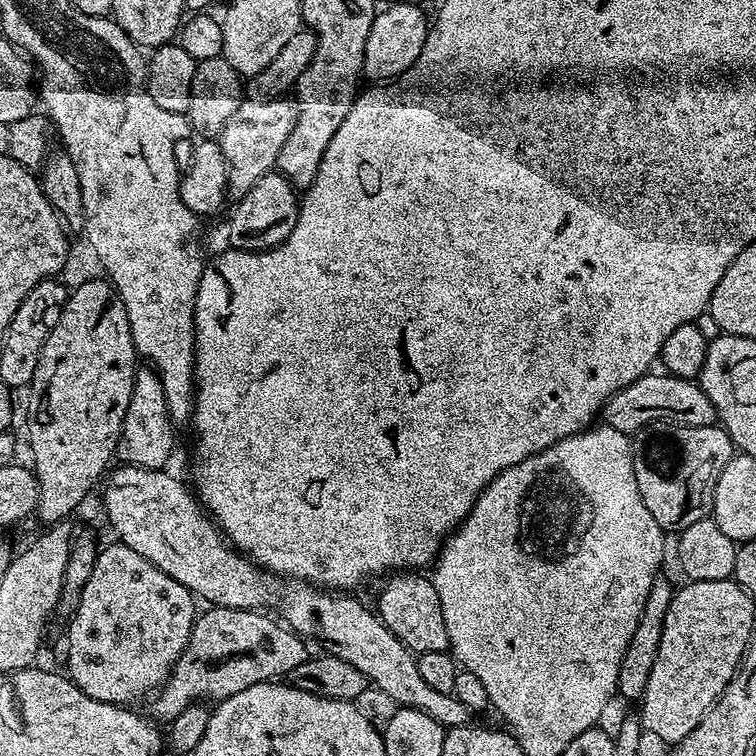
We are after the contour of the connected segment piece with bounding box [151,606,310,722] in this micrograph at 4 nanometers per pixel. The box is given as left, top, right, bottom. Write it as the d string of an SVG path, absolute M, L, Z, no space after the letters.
M212 606L207 610L209 612L201 611L197 615L196 624L192 627L190 638L186 642L178 662L172 668L171 676L168 677L164 687L155 693L156 701L152 704L153 713L151 712L151 715L157 721L171 722L174 718L178 718L178 714L182 714L182 710L203 700L219 702L230 698L230 694L238 694L238 690L246 690L246 686L254 686L258 682L267 680L279 681L281 678L287 677L294 670L294 666L302 666L302 662L306 662L310 658L310 651L308 652L307 646L304 645L307 644L305 637L292 631L275 615L265 614L263 611L251 608Z

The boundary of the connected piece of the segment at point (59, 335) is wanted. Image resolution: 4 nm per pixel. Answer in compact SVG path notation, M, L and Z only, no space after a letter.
M99 279L84 280L77 288L73 287L71 289L69 298L64 303L64 309L60 315L58 326L54 326L54 330L50 330L50 338L46 338L46 342L38 354L38 366L34 370L34 378L30 385L32 393L28 396L28 448L32 451L32 461L30 461L30 464L35 471L36 481L40 487L40 497L36 503L35 515L37 517L40 516L44 526L54 525L62 520L69 519L72 516L71 512L91 494L92 487L96 483L99 485L102 477L109 471L110 465L113 463L113 461L111 462L112 456L114 460L120 447L122 422L126 418L126 406L130 406L130 394L134 390L134 378L136 377L138 367L138 353L134 346L134 338L130 334L130 322L126 314L126 306L111 283L107 279Z

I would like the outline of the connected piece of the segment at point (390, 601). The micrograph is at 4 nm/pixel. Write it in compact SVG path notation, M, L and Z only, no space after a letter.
M404 570L399 574L389 575L384 582L384 589L380 592L380 608L378 607L380 621L413 654L430 650L449 651L446 618L442 612L442 602L438 602L438 590L432 585L431 579L427 575Z

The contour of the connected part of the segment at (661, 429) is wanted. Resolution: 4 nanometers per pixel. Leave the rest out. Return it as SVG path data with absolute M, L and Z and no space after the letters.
M659 420L640 428L631 437L632 457L634 458L634 478L638 478L638 494L642 494L642 502L646 502L646 510L658 526L668 534L679 534L686 526L694 526L694 522L705 519L711 513L714 490L718 486L718 474L726 470L726 462L734 455L734 445L728 431L722 426L682 426Z

